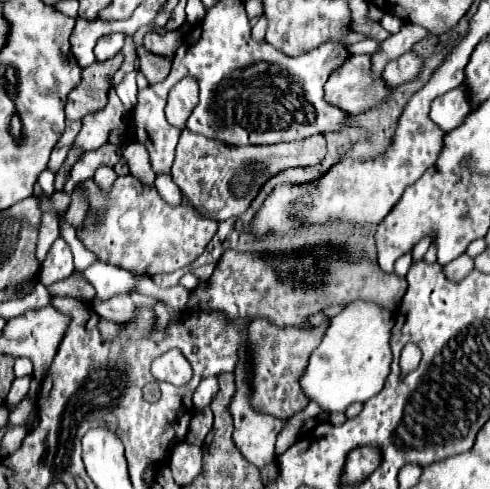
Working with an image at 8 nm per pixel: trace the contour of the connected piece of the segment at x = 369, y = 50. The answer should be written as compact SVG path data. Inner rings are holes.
M364 40L360 44L352 44L350 46L352 54L374 54L376 50L380 50L380 42L378 40Z

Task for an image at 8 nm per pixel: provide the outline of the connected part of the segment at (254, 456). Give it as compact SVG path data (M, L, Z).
M246 348L240 350L240 364L236 368L236 396L232 398L230 404L230 412L234 416L234 428L236 428L236 448L240 450L240 454L254 464L256 468L264 468L270 462L274 462L274 442L276 442L276 434L280 432L280 428L284 428L284 420L272 420L272 416L260 416L258 412L252 412L252 408L248 408L248 354Z

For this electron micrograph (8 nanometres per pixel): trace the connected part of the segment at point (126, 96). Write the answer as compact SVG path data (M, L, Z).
M130 72L124 78L124 82L116 86L116 92L118 92L118 98L122 100L124 108L128 112L132 112L134 106L136 106L136 92L138 92L138 88L136 88L136 72Z

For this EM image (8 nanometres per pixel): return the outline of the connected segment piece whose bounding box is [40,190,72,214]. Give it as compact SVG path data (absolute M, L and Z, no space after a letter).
M56 192L54 196L52 196L52 202L48 202L44 196L40 196L40 204L42 204L42 208L50 208L50 210L54 210L54 212L66 212L68 210L68 206L70 206L70 198L72 198L72 194L68 194L68 192Z

